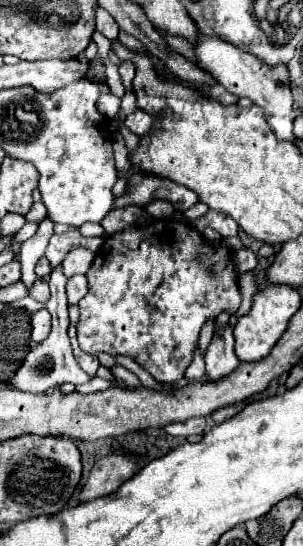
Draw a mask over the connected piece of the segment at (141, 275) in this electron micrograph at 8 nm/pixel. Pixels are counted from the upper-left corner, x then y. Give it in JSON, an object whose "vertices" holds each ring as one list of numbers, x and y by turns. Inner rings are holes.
{"vertices":[[163,218,143,228,129,228,119,234,107,236,99,254,101,256,95,258,93,266,87,270,89,292,79,302,79,346,93,356,97,356,99,352,107,352,111,356,131,356,157,382,179,382,193,360,193,348,199,340,203,322,207,318,219,316,221,312,233,314,241,304,241,292,237,284,237,272,231,262,231,250,223,244,209,244,199,232,195,232,191,226,185,226,179,220]]}

